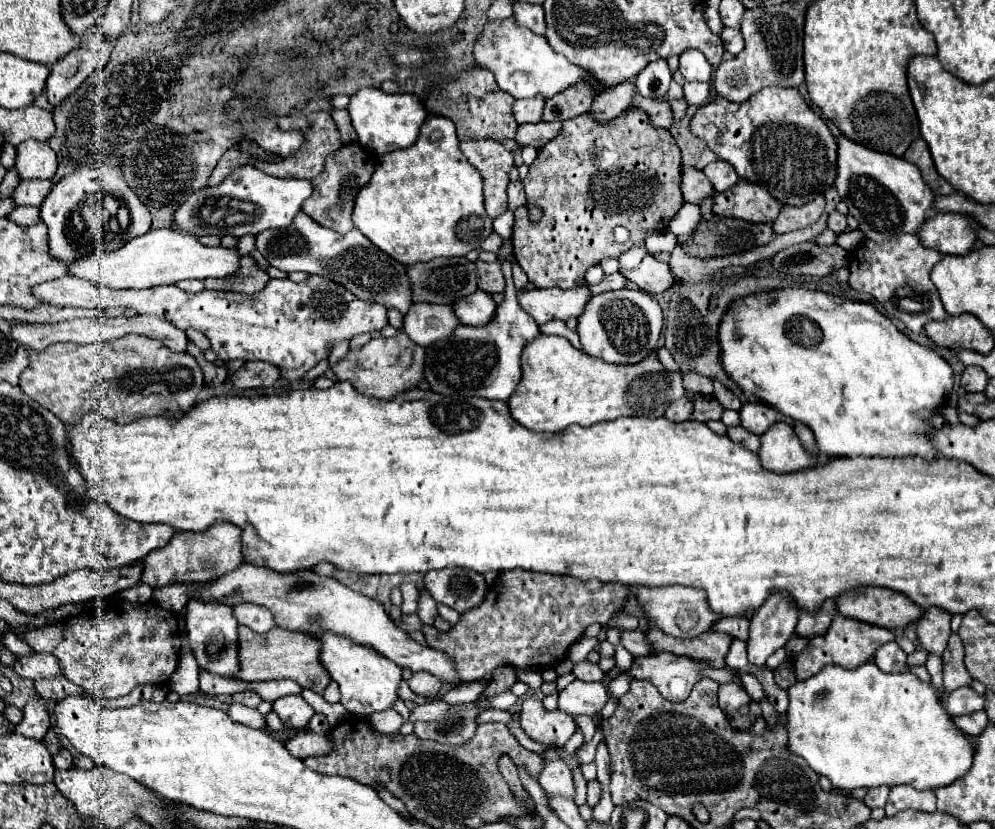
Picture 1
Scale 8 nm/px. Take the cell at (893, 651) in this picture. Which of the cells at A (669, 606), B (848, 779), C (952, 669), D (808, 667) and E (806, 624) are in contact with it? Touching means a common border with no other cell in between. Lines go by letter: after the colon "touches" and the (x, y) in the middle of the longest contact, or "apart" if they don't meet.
A: apart
B: touches (886, 671)
C: apart
D: touches (881, 646)
E: apart

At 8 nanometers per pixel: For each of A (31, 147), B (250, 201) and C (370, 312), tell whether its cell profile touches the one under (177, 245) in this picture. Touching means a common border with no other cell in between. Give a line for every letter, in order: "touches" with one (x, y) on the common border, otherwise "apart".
A: apart
B: touches (187, 232)
C: touches (119, 288)

